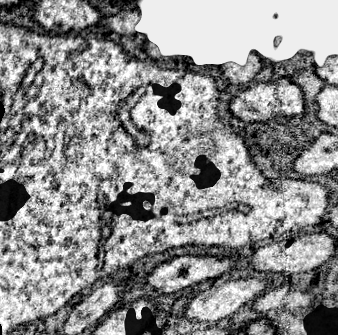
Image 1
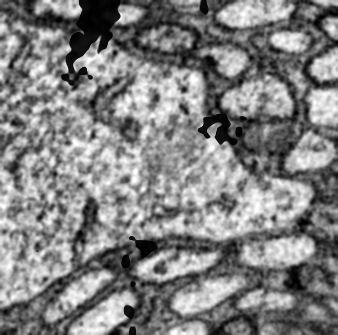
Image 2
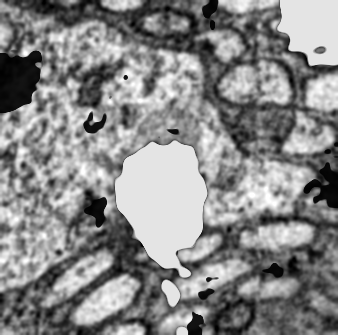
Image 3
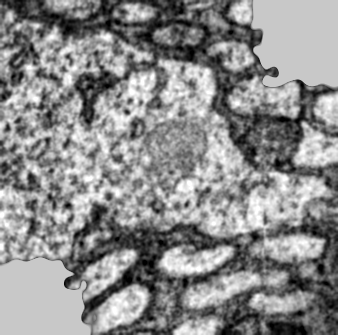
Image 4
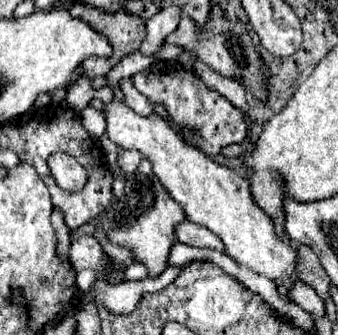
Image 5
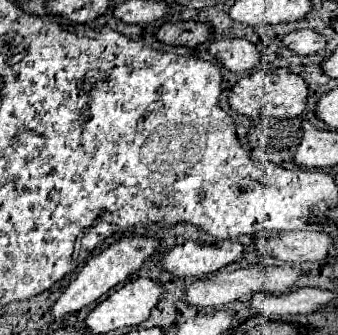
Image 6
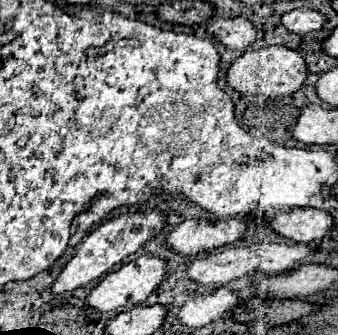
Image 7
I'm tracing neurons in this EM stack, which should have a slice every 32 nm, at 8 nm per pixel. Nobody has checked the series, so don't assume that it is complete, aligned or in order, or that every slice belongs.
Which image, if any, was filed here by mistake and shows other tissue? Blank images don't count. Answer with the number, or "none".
5

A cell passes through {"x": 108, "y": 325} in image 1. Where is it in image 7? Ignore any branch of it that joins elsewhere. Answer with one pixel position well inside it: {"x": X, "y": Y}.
{"x": 124, "y": 288}

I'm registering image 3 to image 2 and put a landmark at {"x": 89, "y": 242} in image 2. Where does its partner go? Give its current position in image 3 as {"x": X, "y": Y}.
{"x": 84, "y": 229}

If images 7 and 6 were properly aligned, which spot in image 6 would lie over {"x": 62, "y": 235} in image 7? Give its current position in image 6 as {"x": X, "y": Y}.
{"x": 66, "y": 254}

